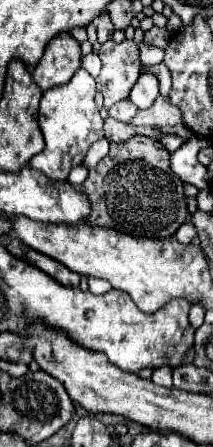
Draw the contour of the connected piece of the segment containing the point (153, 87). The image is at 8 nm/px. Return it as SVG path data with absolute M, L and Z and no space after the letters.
M144 72L138 78L138 82L132 86L128 98L136 104L136 108L146 110L146 108L150 108L154 104L156 96L158 96L158 80L156 80L156 76Z

